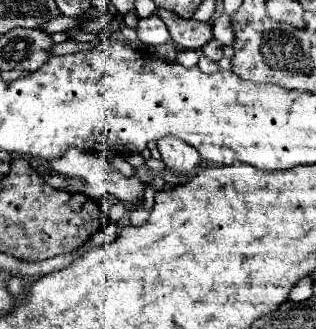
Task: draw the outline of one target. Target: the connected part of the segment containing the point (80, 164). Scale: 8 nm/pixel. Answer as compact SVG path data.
M70 148L62 158L50 160L50 168L52 168L54 172L60 172L60 174L68 176L68 178L82 178L82 180L86 182L84 194L88 194L88 196L94 198L94 200L100 200L102 196L112 194L112 196L116 196L118 200L126 202L126 204L130 206L130 210L136 210L136 208L140 208L140 206L144 206L144 188L146 188L146 182L142 182L138 176L130 176L130 178L128 178L128 176L116 172L108 160L98 158L96 154L80 152L80 150L76 150L76 148Z

